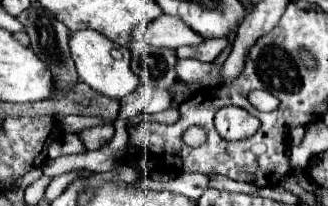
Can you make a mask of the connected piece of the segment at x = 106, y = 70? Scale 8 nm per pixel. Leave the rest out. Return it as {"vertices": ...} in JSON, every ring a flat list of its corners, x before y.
{"vertices":[[81,30,81,32,69,34,69,50,71,50,71,58,77,66,79,80,89,84,93,90,97,90,109,98,123,98,137,88,139,80,129,68,129,60,131,60,129,48,113,44,107,36,101,36,99,32]]}

